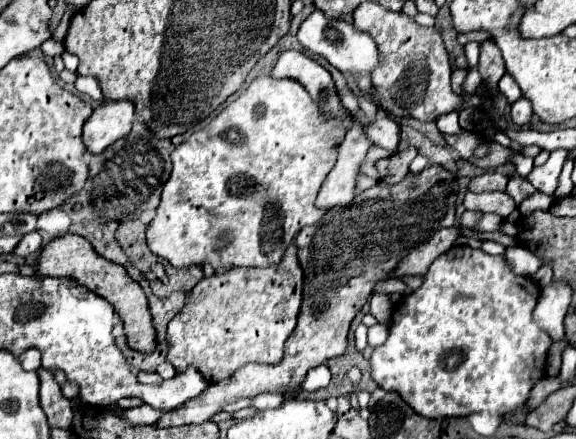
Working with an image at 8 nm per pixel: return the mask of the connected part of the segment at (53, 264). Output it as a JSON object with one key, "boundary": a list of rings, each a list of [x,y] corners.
{"boundary":[[[65,234],[61,238],[51,240],[47,246],[41,248],[35,268],[37,268],[37,274],[41,274],[41,276],[65,276],[65,278],[77,280],[79,284],[83,284],[85,288],[89,288],[91,292],[95,292],[97,296],[107,300],[125,324],[127,346],[133,350],[139,350],[139,352],[155,350],[155,328],[153,328],[147,298],[145,298],[141,286],[137,286],[137,282],[133,282],[127,276],[123,266],[101,258],[83,236]]]}

